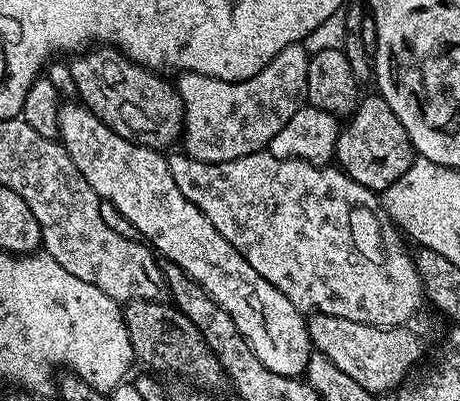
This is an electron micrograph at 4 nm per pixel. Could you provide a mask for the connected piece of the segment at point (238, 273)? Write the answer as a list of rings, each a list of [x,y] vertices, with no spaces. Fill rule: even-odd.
[[[84,104],[77,105],[61,105],[58,138],[86,184],[90,184],[103,201],[118,208],[157,255],[178,264],[182,272],[189,274],[227,312],[246,344],[250,344],[254,356],[258,356],[270,372],[300,378],[314,357],[302,311],[294,308],[270,280],[258,276],[246,259],[220,235],[218,228],[202,216],[200,209],[182,196],[178,184],[174,184],[174,176],[170,176],[168,159],[163,153],[160,155],[143,146],[140,143],[143,141],[123,138],[95,111]]]

